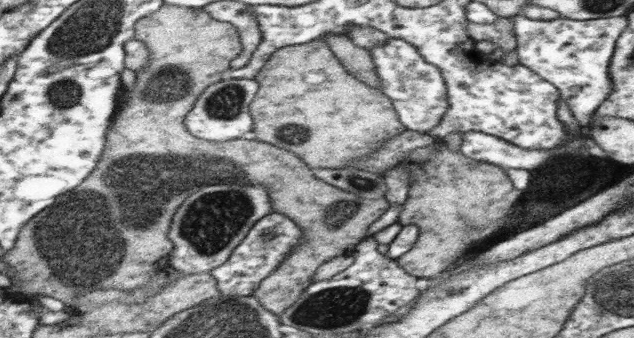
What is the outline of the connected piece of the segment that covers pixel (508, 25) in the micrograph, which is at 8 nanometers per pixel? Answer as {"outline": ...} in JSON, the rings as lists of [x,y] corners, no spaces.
{"outline":[[[498,17],[496,21],[486,24],[469,22],[469,36],[475,41],[493,42],[506,53],[516,49],[514,23],[510,18]]]}

